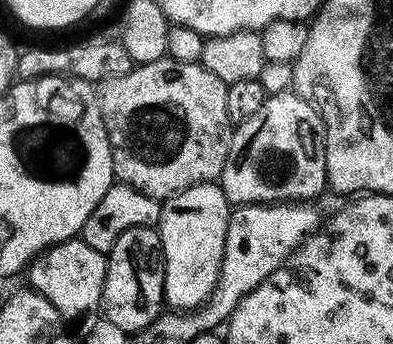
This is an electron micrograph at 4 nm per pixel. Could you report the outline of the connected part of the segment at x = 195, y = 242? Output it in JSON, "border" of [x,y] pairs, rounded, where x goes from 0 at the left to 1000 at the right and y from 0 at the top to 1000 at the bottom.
{"border":[[[547,526],[504,532],[412,581],[399,669],[415,770],[415,875],[438,907],[483,910],[542,852],[557,814],[590,610],[590,593]]]}

